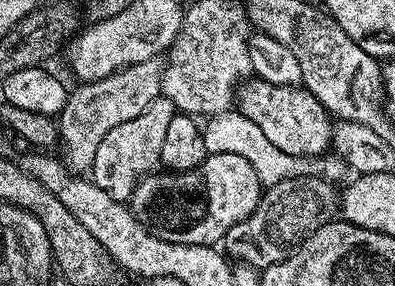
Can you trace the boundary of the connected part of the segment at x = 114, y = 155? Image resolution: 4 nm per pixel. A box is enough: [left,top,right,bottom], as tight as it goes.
[89,99,176,202]

